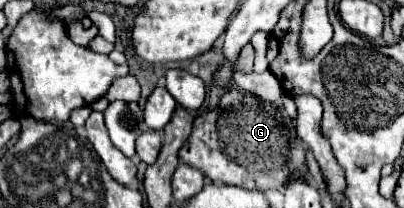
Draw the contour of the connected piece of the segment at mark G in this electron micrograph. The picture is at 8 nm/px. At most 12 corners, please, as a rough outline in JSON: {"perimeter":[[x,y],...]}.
{"perimeter":[[229,89],[179,153],[213,183],[307,173],[283,111]]}

